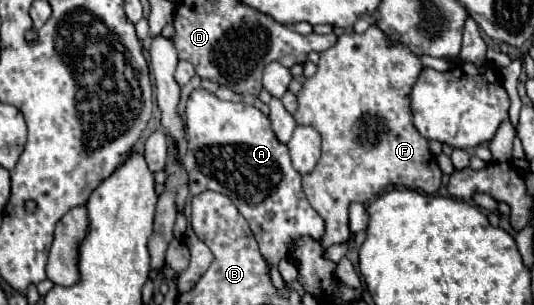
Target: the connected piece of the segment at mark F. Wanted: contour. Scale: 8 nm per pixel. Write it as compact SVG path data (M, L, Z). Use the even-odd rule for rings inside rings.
M371 25L363 35L359 35L359 33L343 33L343 35L339 35L339 37L337 37L337 43L335 43L333 47L321 51L321 59L319 59L319 63L317 63L317 73L315 73L313 77L305 79L301 91L297 93L297 101L299 101L299 107L297 107L297 113L295 113L297 123L299 123L299 125L311 125L311 127L315 127L315 129L321 133L321 137L323 137L321 159L317 161L317 165L315 165L315 169L313 169L311 173L303 175L303 191L305 191L307 199L309 199L311 207L313 207L313 209L323 217L323 221L325 221L325 235L323 235L323 239L321 239L325 247L331 247L331 245L335 245L335 243L343 243L343 241L347 241L347 239L351 237L351 231L349 231L349 205L351 205L351 203L355 203L355 201L359 201L359 203L367 203L367 201L369 201L369 203L371 203L371 201L373 201L377 195L381 195L385 189L397 187L397 185L413 187L413 189L417 189L417 191L429 193L429 195L433 195L433 193L439 189L439 185L441 185L441 175L443 175L443 173L441 173L441 169L439 169L439 165L437 165L433 153L429 151L429 141L427 141L425 137L421 137L421 133L415 129L415 125L413 125L413 113L411 113L411 89L413 89L413 85L415 85L415 81L417 81L421 69L423 69L423 65L421 65L419 57L413 55L407 45L403 45L401 41L393 41L393 39L391 39L387 33L383 33L377 25Z

